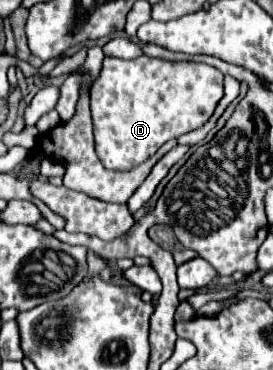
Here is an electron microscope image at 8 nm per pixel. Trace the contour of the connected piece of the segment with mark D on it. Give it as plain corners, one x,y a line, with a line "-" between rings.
141,55
137,59
105,57
101,71
91,87
91,117
95,125
95,151
103,167
129,171
147,161
165,141
201,127
223,97
223,73
197,61
169,61

